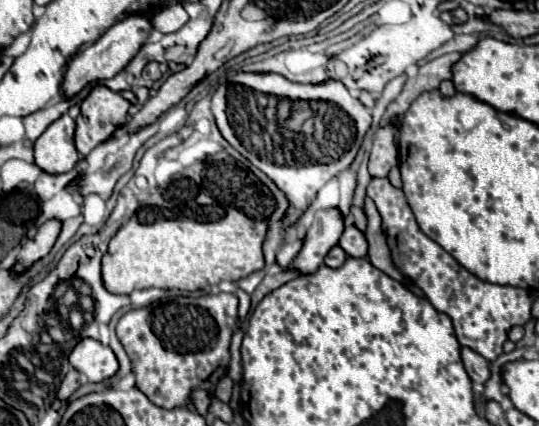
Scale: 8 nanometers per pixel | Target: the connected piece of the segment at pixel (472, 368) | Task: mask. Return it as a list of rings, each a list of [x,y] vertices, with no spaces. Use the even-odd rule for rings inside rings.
[[[463,347],[461,349],[461,359],[463,359],[463,365],[465,365],[465,371],[467,375],[471,377],[473,383],[485,383],[489,379],[489,363],[475,351],[471,351],[469,347]]]

